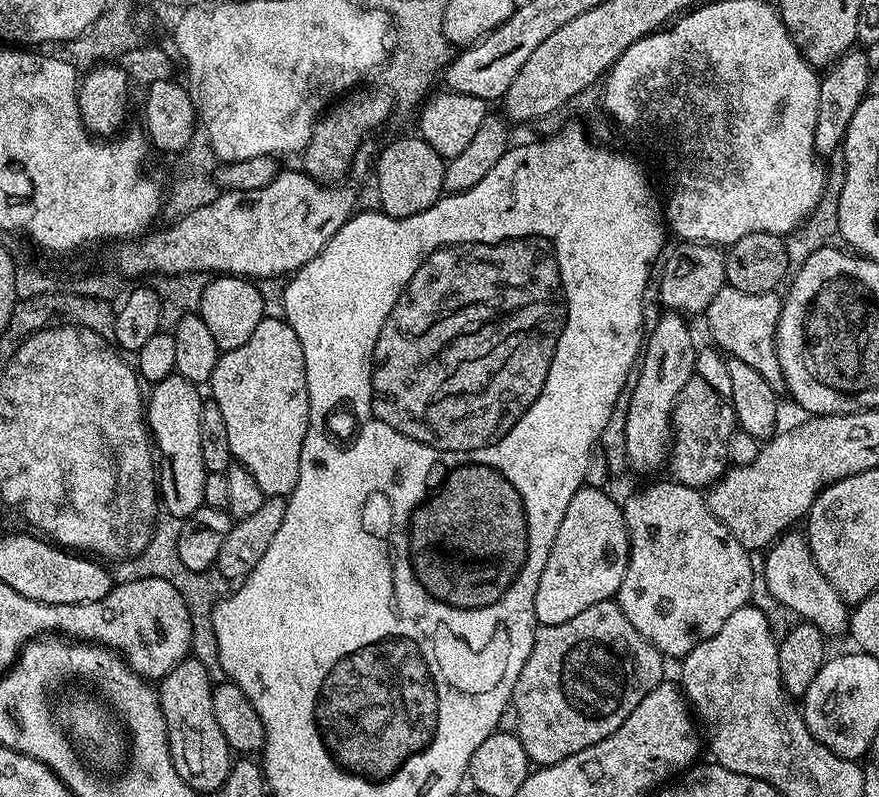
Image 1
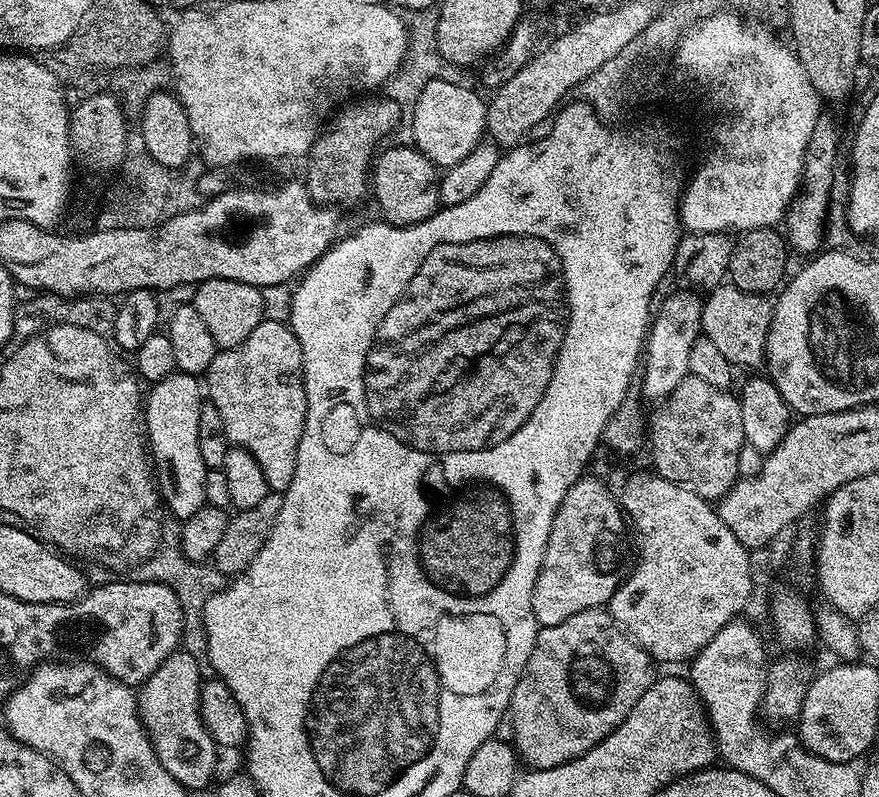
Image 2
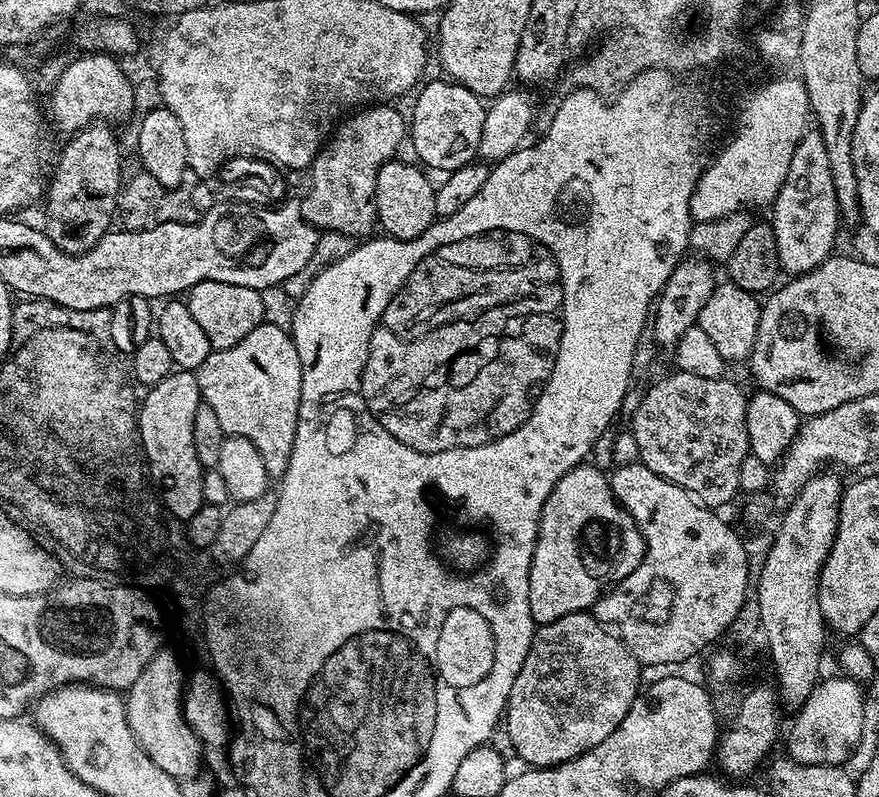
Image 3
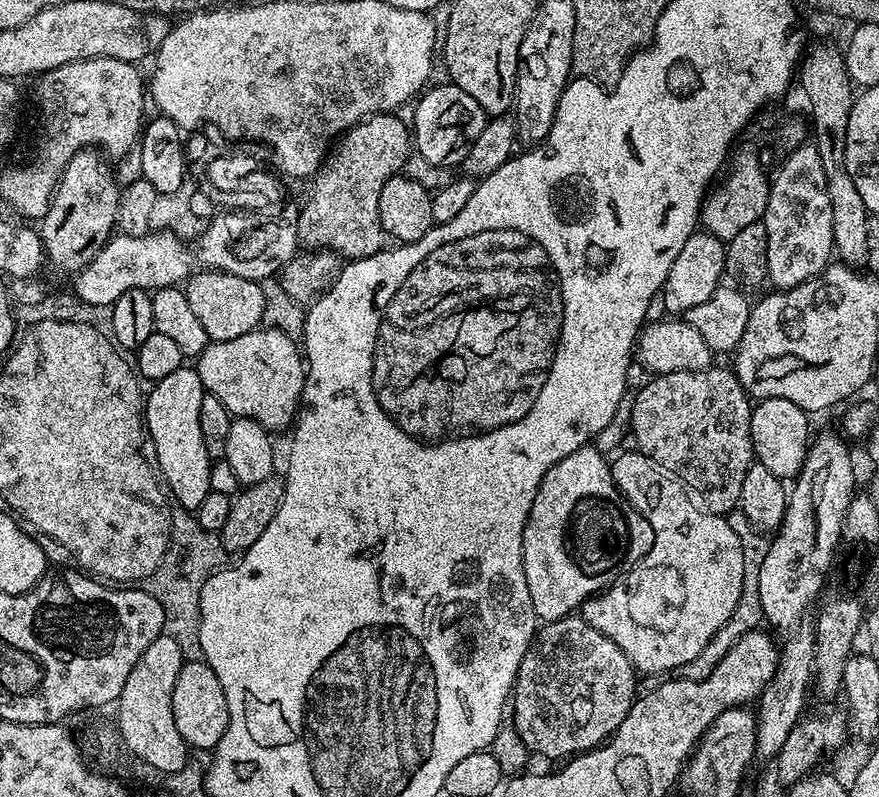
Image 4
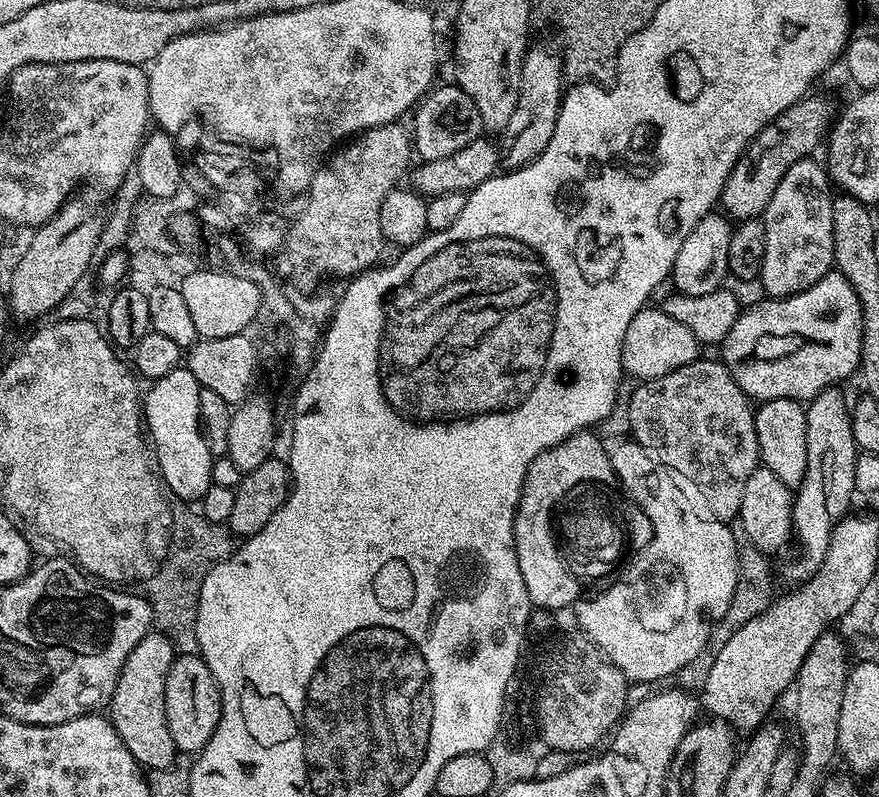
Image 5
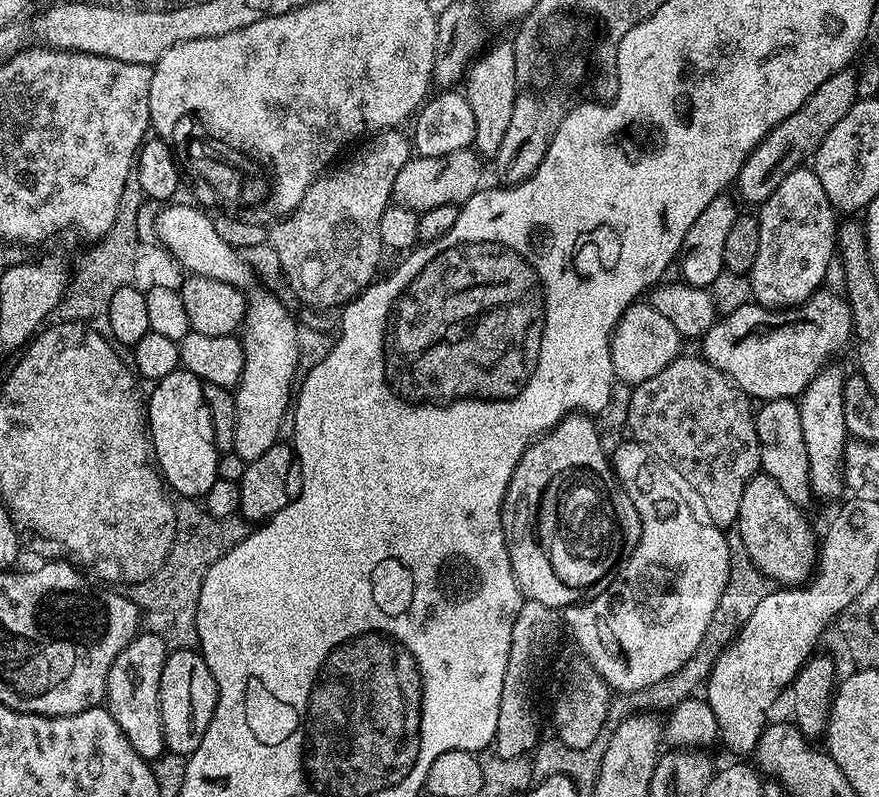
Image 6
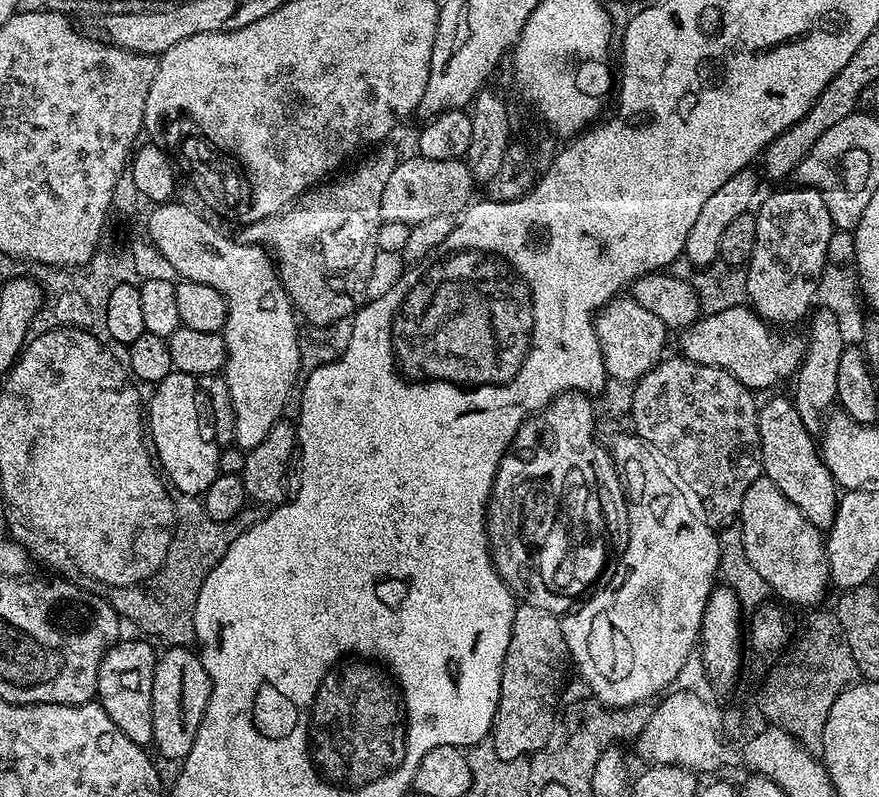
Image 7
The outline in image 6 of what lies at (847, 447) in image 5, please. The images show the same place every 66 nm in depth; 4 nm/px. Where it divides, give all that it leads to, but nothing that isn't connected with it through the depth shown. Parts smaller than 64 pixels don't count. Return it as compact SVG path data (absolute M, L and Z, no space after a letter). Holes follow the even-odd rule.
M836 362L829 363L817 374L806 386L806 390L798 397L800 406L800 417L802 418L802 438L806 438L806 454L810 458L810 478L812 482L813 497L824 500L832 500L840 491L845 491L844 483L844 446L848 443L850 437L846 430L846 417L842 411L842 390L846 372L836 365Z

